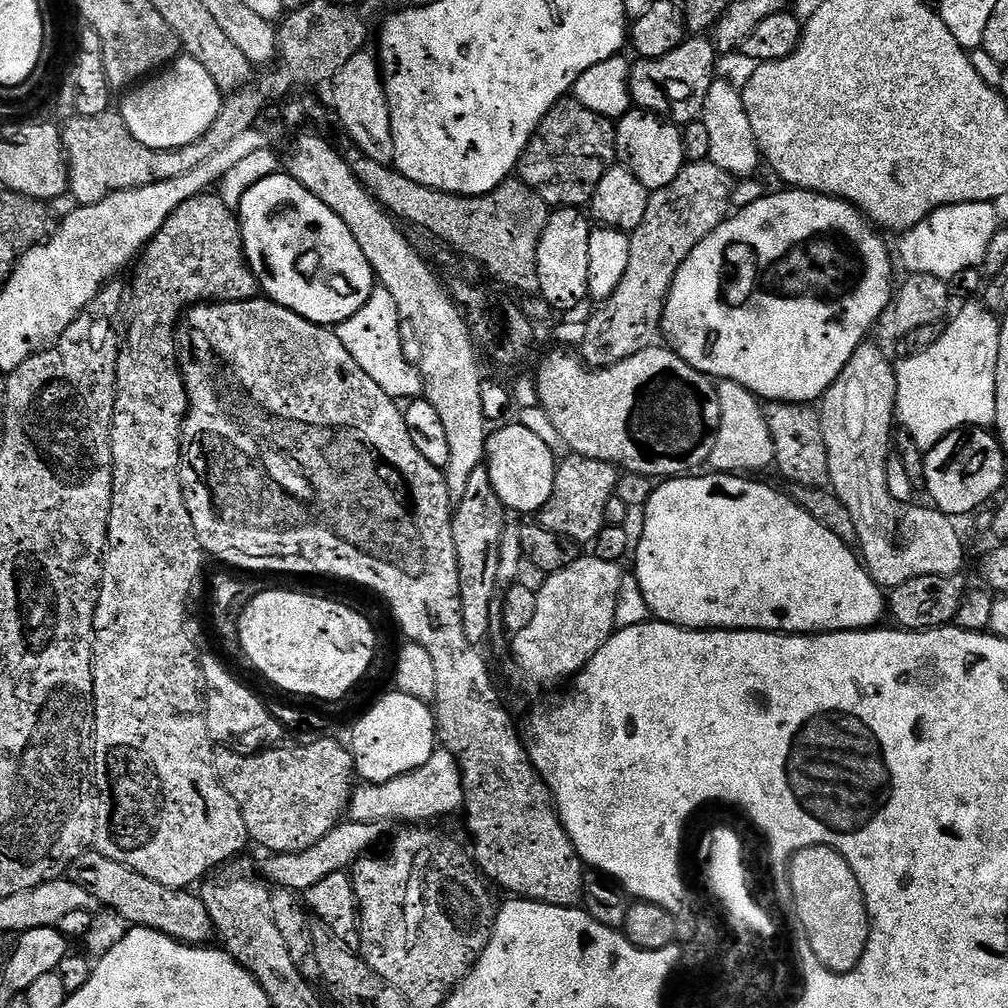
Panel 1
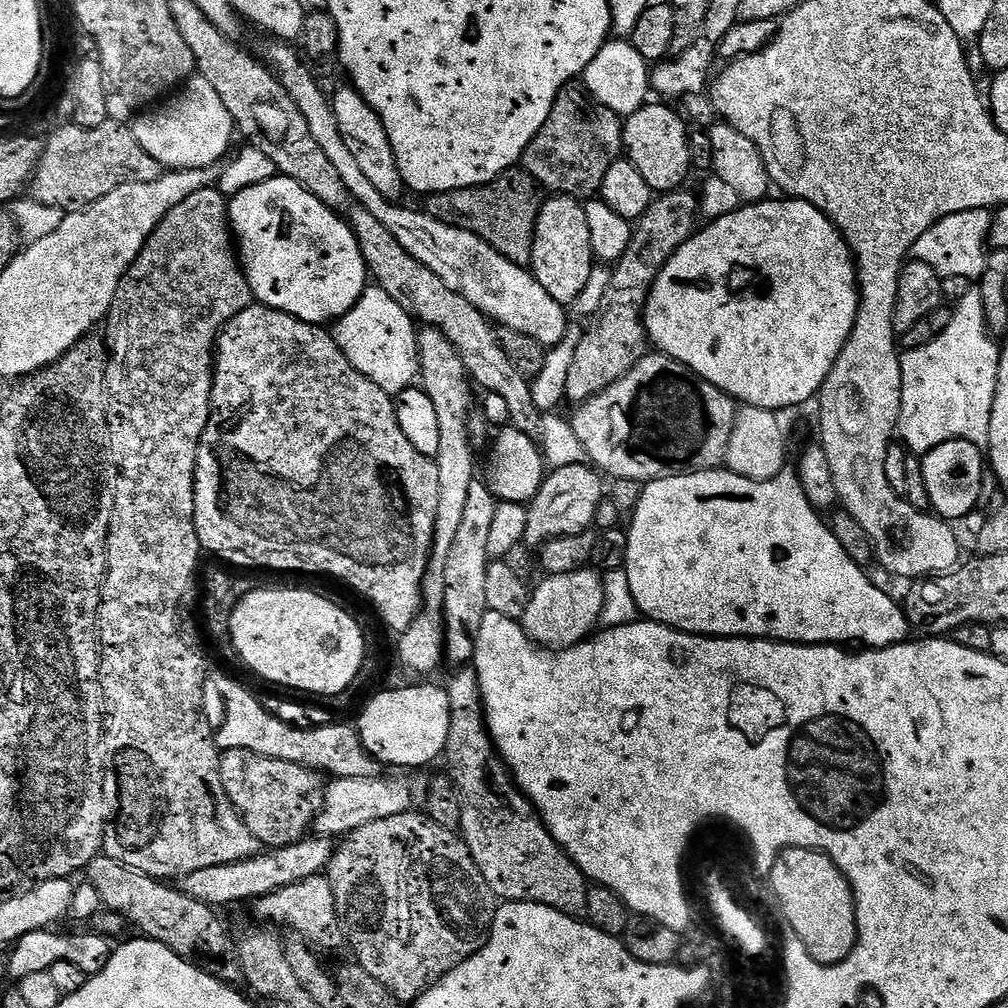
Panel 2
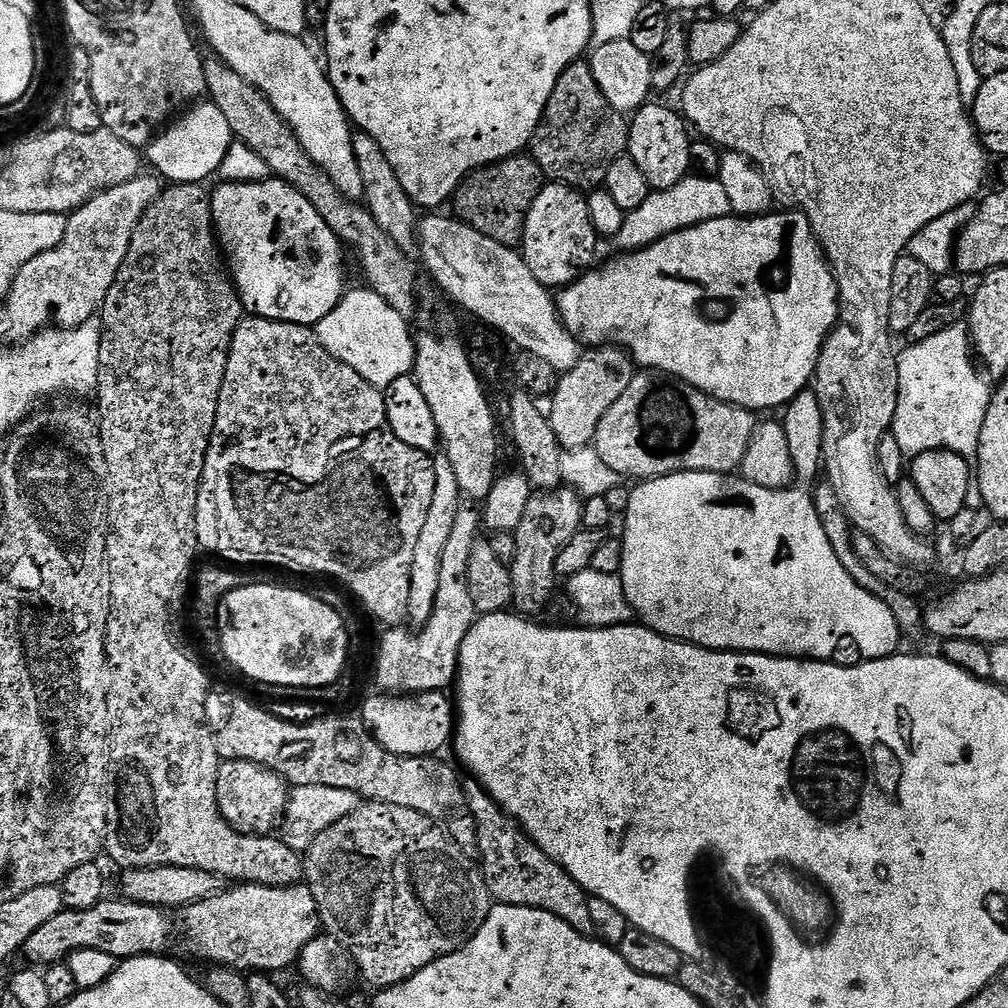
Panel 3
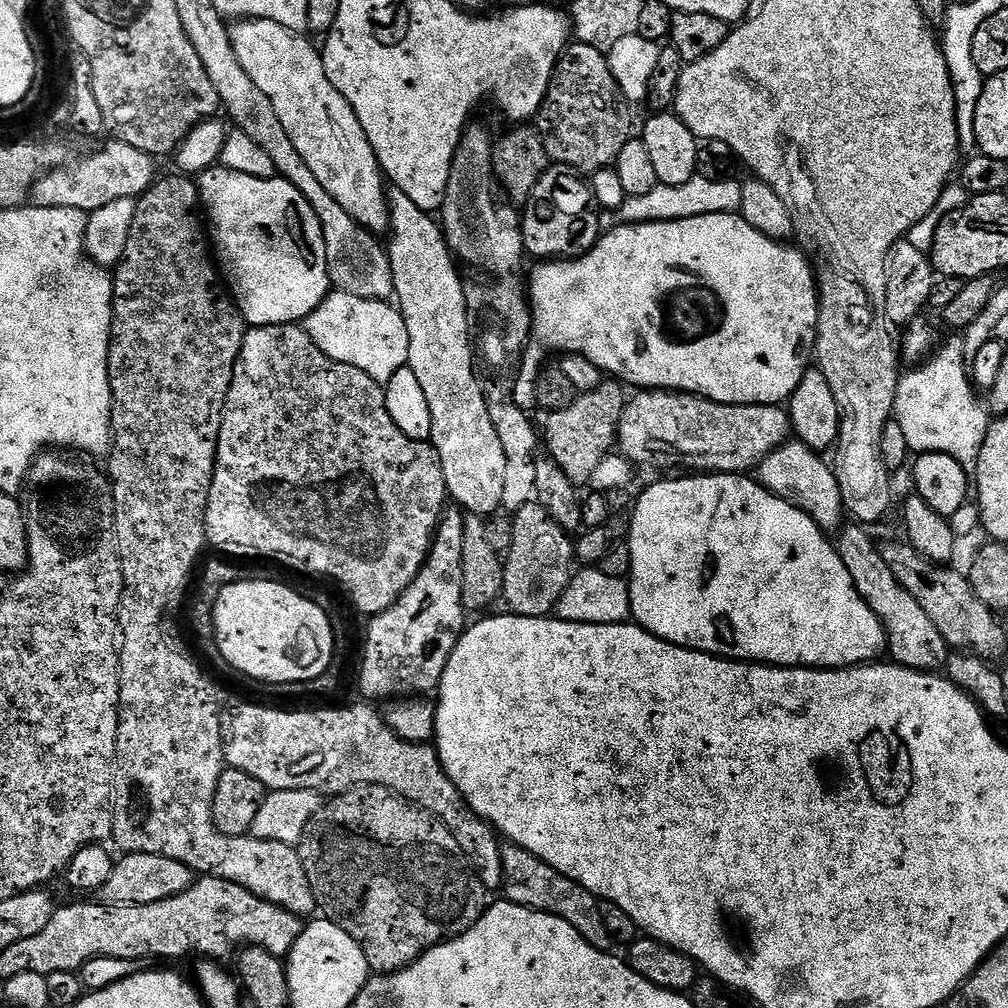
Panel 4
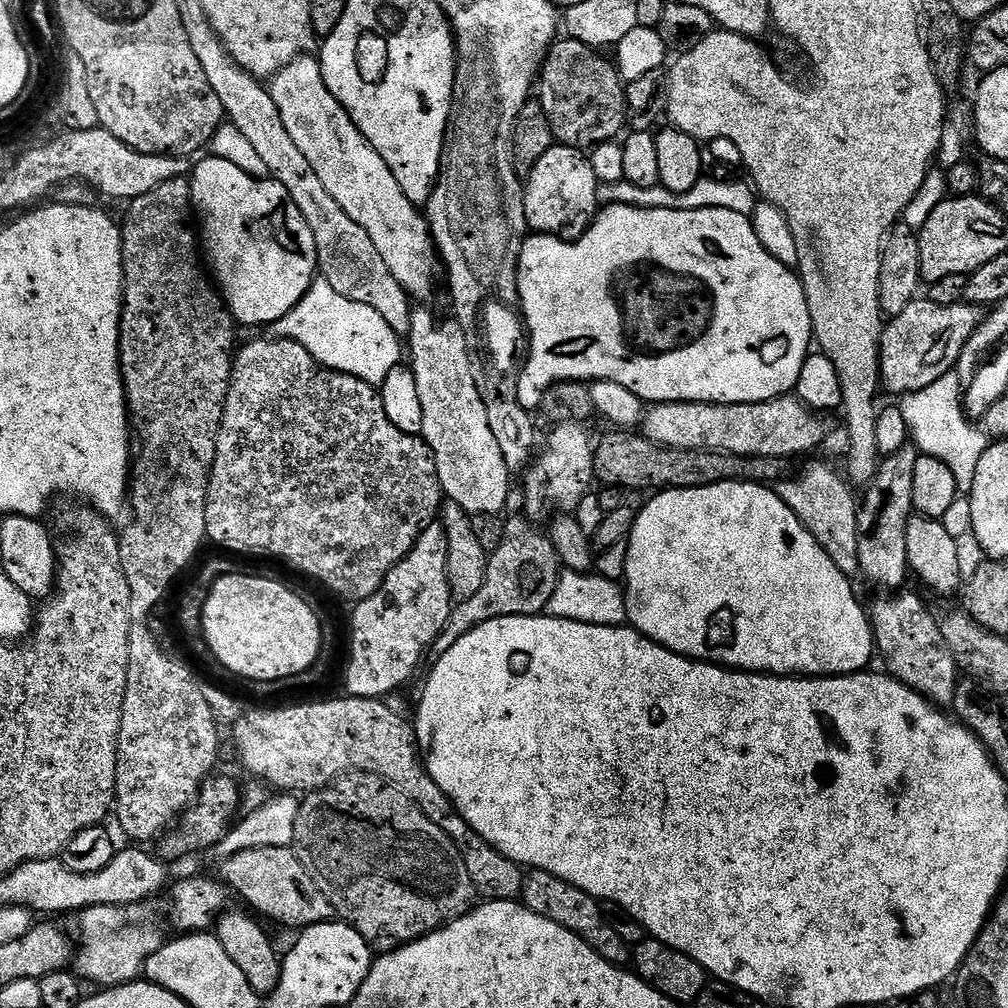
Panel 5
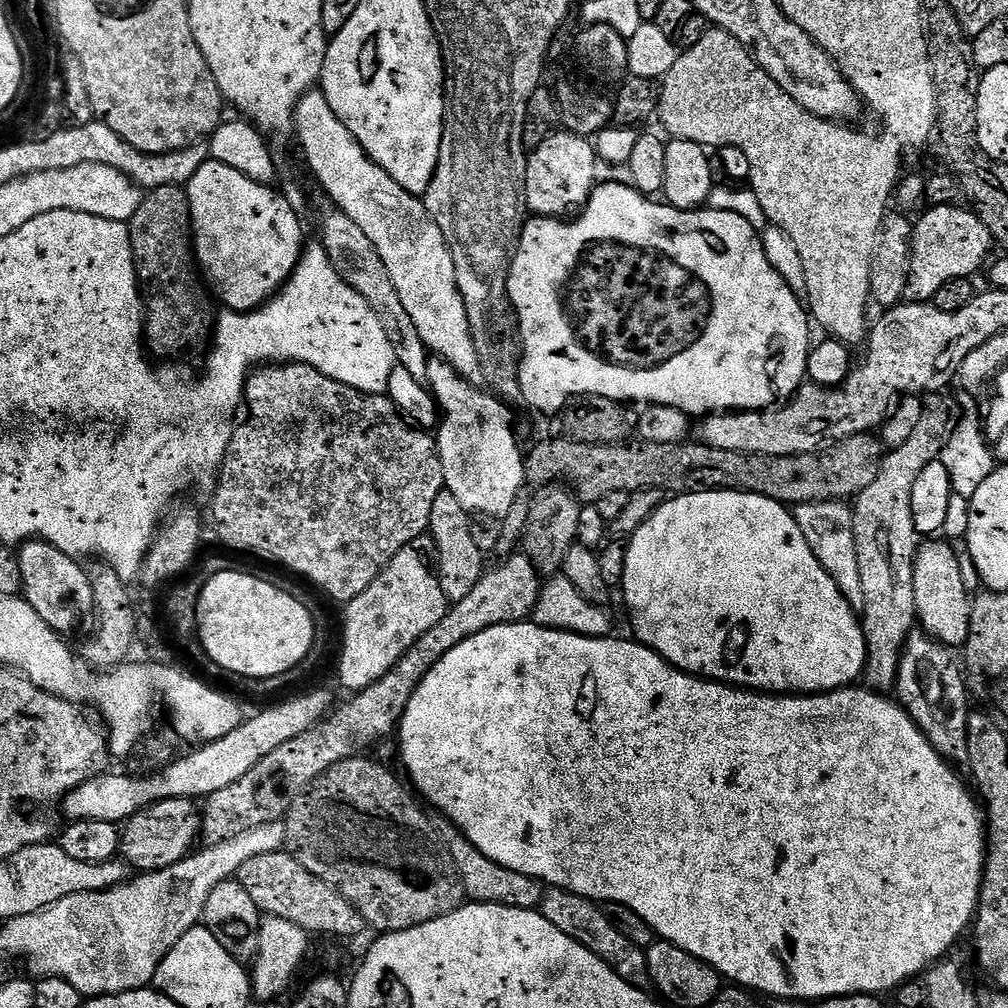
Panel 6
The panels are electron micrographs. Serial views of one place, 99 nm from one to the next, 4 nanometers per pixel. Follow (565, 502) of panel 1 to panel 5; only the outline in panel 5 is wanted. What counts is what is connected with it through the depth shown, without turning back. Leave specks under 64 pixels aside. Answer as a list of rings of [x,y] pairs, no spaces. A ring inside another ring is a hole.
[[[509,515],[505,519],[506,534],[502,534],[498,550],[494,550],[488,557],[486,582],[482,582],[482,590],[478,590],[474,598],[459,601],[453,607],[448,625],[432,643],[433,653],[439,654],[450,650],[450,646],[454,646],[458,638],[470,634],[470,630],[494,618],[539,616],[547,609],[550,598],[558,586],[562,565],[556,547],[552,545],[551,535],[541,525],[533,524],[527,515],[519,515]]]

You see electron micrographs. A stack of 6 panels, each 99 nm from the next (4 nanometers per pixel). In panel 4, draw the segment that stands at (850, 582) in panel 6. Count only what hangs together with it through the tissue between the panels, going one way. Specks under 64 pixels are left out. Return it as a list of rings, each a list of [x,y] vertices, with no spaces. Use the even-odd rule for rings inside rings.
[[[789,442],[781,448],[775,448],[760,463],[758,480],[769,492],[814,518],[816,525],[826,534],[836,534],[845,523],[846,509],[833,465],[829,461],[827,464],[823,458],[819,451],[812,451],[804,443]]]

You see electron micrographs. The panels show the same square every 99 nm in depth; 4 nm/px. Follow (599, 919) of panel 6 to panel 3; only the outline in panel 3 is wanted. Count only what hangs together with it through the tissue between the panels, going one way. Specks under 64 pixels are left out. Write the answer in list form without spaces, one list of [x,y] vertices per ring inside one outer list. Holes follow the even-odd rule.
[[[473,791],[468,804],[476,819],[476,845],[484,881],[492,892],[493,901],[527,908],[541,908],[554,913],[579,932],[593,931],[590,897],[583,886],[560,863],[546,853],[520,827],[518,821],[487,792]]]

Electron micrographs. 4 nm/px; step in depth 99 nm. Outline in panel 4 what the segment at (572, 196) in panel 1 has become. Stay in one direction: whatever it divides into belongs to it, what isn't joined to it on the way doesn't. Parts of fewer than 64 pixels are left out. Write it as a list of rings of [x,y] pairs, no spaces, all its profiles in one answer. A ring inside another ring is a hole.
[[[572,42],[556,63],[534,127],[553,165],[593,174],[613,167],[618,154],[622,154],[622,146],[633,139],[632,116],[628,109],[630,104],[611,73],[607,55],[592,45]]]

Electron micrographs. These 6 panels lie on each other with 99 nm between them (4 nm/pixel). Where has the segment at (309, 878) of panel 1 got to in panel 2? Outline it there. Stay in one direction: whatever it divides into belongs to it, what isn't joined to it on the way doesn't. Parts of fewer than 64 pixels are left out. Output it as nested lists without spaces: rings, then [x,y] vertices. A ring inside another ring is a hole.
[[[314,834],[285,848],[261,851],[259,856],[252,856],[248,860],[194,870],[194,874],[179,877],[178,887],[181,892],[190,894],[190,898],[198,898],[198,902],[224,910],[227,904],[240,904],[243,900],[255,902],[261,896],[274,894],[274,890],[282,890],[286,886],[294,886],[294,882],[321,875],[332,861],[333,851],[334,844],[329,837]]]

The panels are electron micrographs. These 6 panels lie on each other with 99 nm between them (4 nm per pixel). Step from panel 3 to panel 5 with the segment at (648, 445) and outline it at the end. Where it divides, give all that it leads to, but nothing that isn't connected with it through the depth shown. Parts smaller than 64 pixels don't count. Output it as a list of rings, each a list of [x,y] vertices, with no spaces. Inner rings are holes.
[[[789,394],[761,404],[657,404],[647,409],[642,432],[661,448],[789,458],[812,452],[823,442],[828,428],[819,419],[815,411]]]

